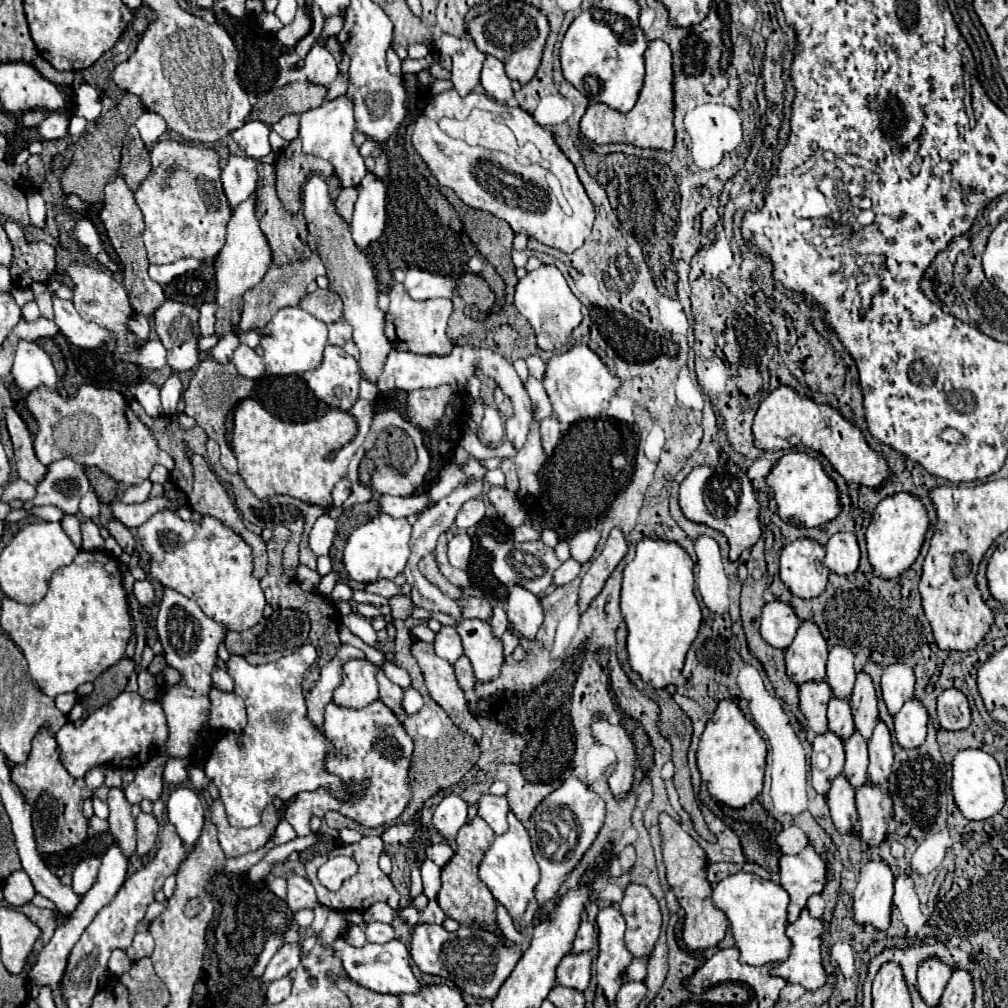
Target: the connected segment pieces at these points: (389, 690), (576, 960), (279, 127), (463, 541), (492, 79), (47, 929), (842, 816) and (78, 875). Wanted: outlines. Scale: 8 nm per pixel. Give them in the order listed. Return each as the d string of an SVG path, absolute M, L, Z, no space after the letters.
M378 671L378 683L380 683L380 699L400 717L406 717L406 711L402 709L402 699L404 699L404 689L398 687L396 683L392 683L390 679L386 679L386 675L382 671Z
M568 953L556 967L558 983L564 987L584 991L590 983L590 965L592 953Z
M288 114L288 117L282 117L276 125L274 125L274 131L286 139L286 141L292 141L298 137L299 134L299 119L297 115Z
M456 533L448 541L448 559L454 567L466 569L470 561L470 553L472 553L472 541L466 533Z
M486 57L482 67L482 87L496 101L506 103L512 97L512 81L506 75L504 63L496 57Z
M26 903L20 907L22 913L26 913L28 917L32 917L36 921L36 925L42 929L42 937L36 941L34 945L34 953L40 953L40 949L52 939L52 933L56 929L56 913L50 909L40 909L32 903Z
M844 773L832 781L832 789L828 791L828 807L832 821L840 833L850 833L854 829L856 805L854 805L854 789L848 785Z
M88 857L88 859L82 859L74 873L72 873L72 889L76 895L84 895L92 883L96 881L96 873L98 873L98 867L100 867L100 859L98 857Z

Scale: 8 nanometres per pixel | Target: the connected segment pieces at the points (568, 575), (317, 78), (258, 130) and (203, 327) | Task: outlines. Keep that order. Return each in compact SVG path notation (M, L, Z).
M572 557L568 559L568 561L564 561L562 565L560 565L560 569L554 573L554 583L556 585L562 585L562 583L566 583L566 581L572 581L578 573L580 573L580 563L576 563L576 561L572 561Z
M316 41L314 47L308 51L304 63L304 73L310 83L330 85L338 75L338 63L320 41Z
M246 121L240 129L232 131L232 137L246 155L260 159L272 151L268 143L268 133L270 127L264 125L262 121Z
M204 303L200 307L200 333L204 337L212 335L214 325L216 325L216 303Z

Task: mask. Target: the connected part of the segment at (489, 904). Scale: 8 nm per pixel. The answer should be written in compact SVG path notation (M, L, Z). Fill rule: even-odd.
M476 815L470 823L460 827L460 833L456 835L458 849L450 863L442 867L442 889L438 891L438 905L444 909L446 917L458 921L460 925L494 925L496 923L496 899L488 891L488 887L478 877L480 861L484 859L484 853L488 851L488 845L492 845L496 833L488 829L488 823Z

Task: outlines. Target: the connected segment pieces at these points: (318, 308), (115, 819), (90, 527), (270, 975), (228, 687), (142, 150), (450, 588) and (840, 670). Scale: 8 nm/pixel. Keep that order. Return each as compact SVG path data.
M320 287L314 293L306 295L300 301L300 307L324 323L336 323L344 315L344 305L340 297L336 297L336 291L320 289Z
M110 789L108 793L108 807L110 807L110 831L122 845L122 851L126 857L130 857L136 851L136 827L134 817L130 813L130 803L126 801L122 789Z
M86 519L82 523L82 549L84 551L94 551L94 549L102 549L104 547L104 539L98 533L98 527Z
M300 941L296 943L286 943L280 947L280 951L272 957L272 961L268 963L264 975L262 975L262 981L264 983L272 983L274 979L280 979L284 975L288 975L290 971L294 971L298 967L302 959L302 947L300 947Z
M216 671L214 673L214 685L216 685L216 689L226 691L226 693L234 691L234 681L232 681L232 677L226 671Z
M132 125L126 133L126 139L124 139L120 173L126 179L126 183L130 185L130 189L136 191L140 187L140 183L144 181L144 177L150 173L150 169L152 169L150 151L146 149L144 141L140 139L138 129Z
M428 553L428 555L424 555L424 557L420 559L420 571L422 571L422 575L424 575L432 585L436 585L444 595L448 595L448 597L452 597L452 599L460 599L460 597L462 597L462 591L460 591L456 585L452 585L452 583L440 573L440 569L438 569L438 565L436 565L434 553Z
M834 645L830 649L826 665L826 681L832 687L836 697L848 699L852 695L856 671L854 671L854 653L844 645Z

